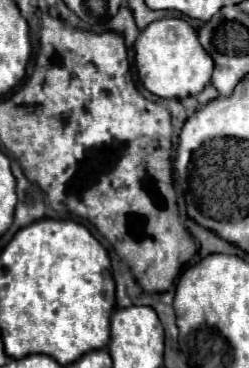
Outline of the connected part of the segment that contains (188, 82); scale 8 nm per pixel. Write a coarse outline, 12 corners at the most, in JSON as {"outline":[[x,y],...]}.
{"outline":[[177,17],[135,41],[145,89],[161,99],[199,95],[213,59]]}

